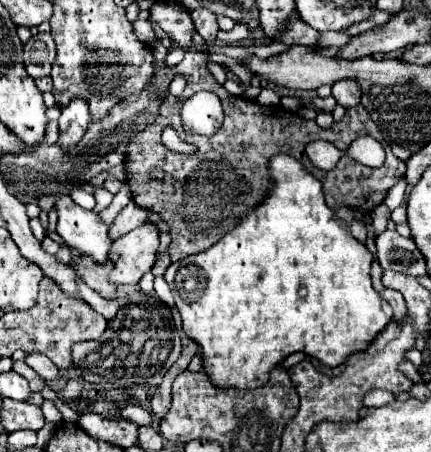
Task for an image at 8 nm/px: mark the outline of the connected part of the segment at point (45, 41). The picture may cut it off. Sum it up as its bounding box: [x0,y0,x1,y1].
[24,34,56,78]

